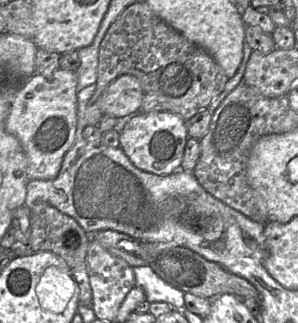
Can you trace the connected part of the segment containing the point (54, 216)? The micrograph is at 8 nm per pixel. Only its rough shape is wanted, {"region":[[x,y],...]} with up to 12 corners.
{"region":[[47,202],[31,208],[29,245],[61,257],[92,307],[90,235]]}

